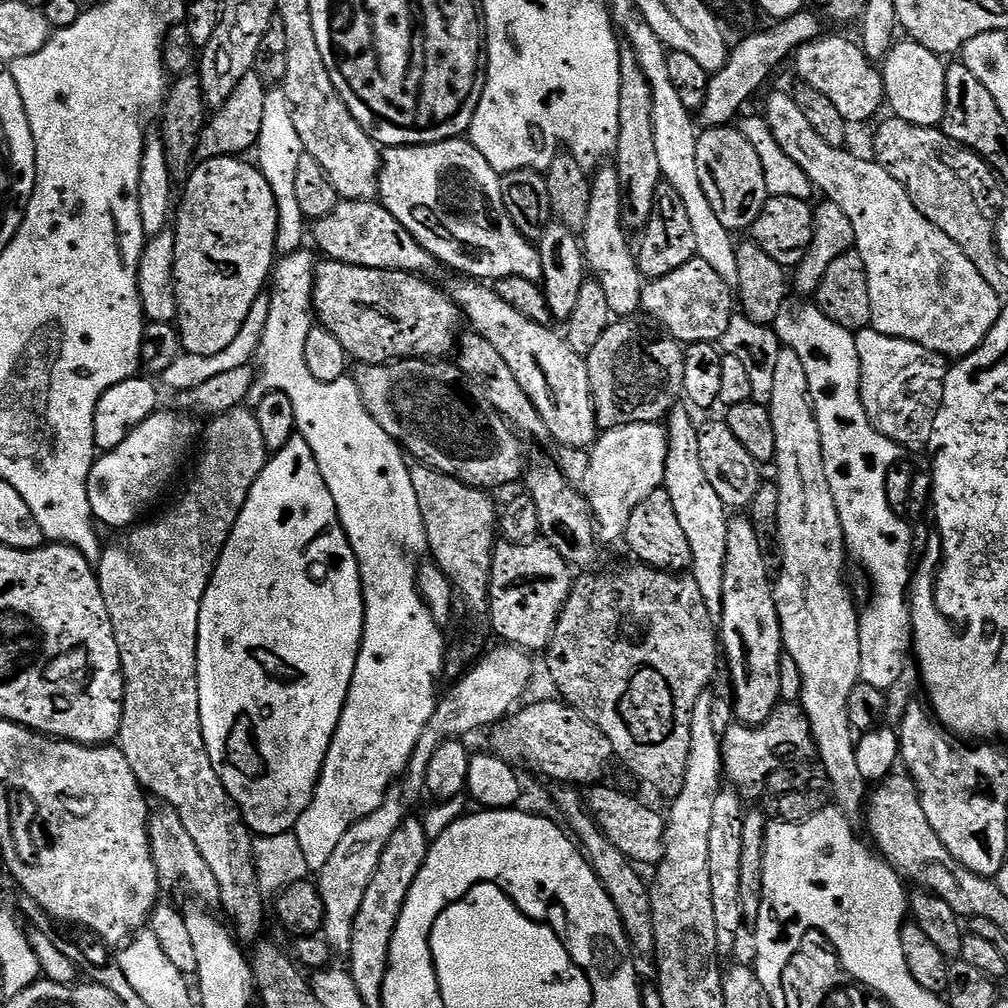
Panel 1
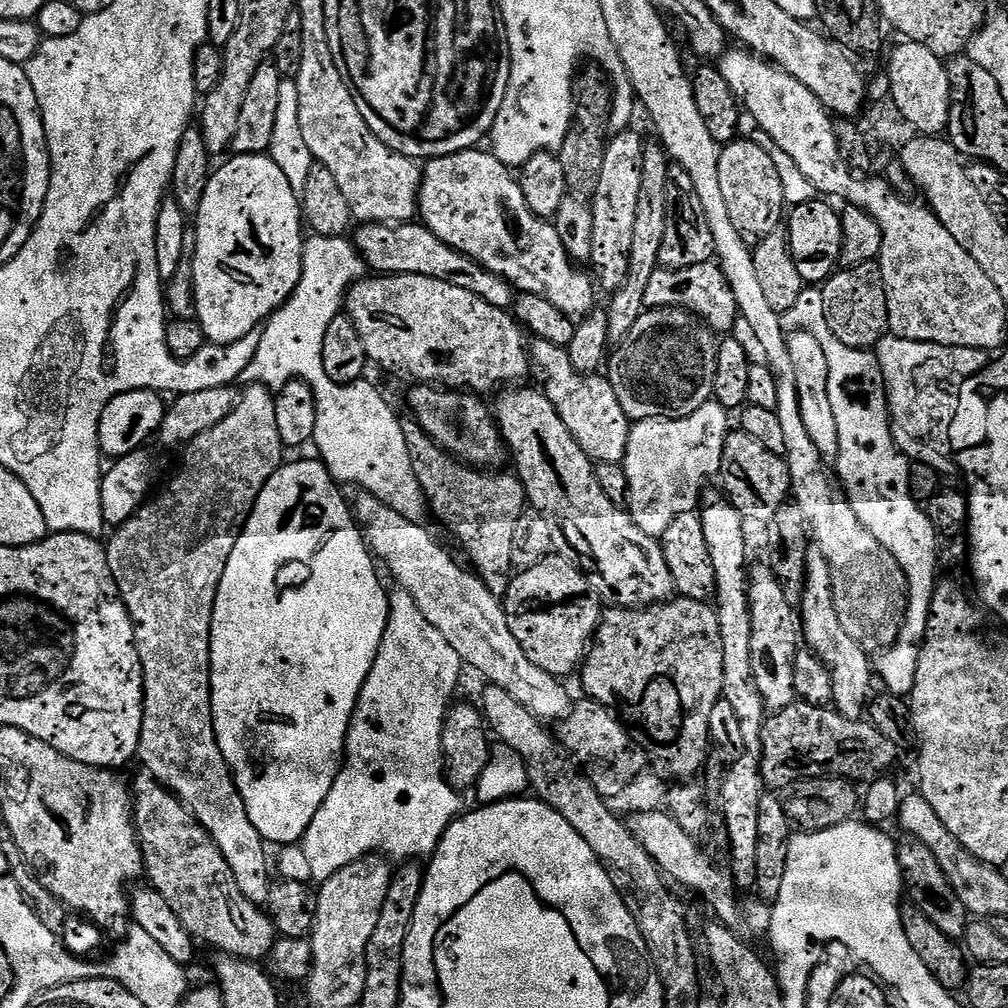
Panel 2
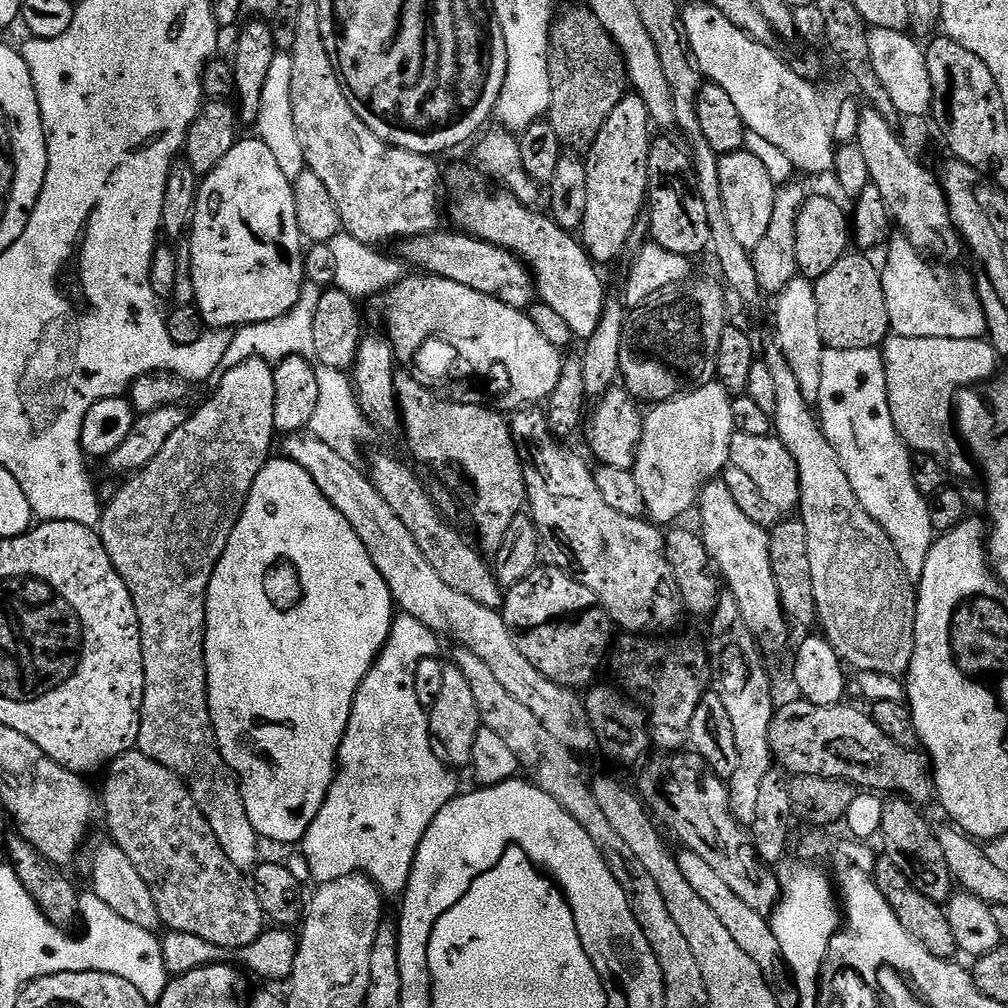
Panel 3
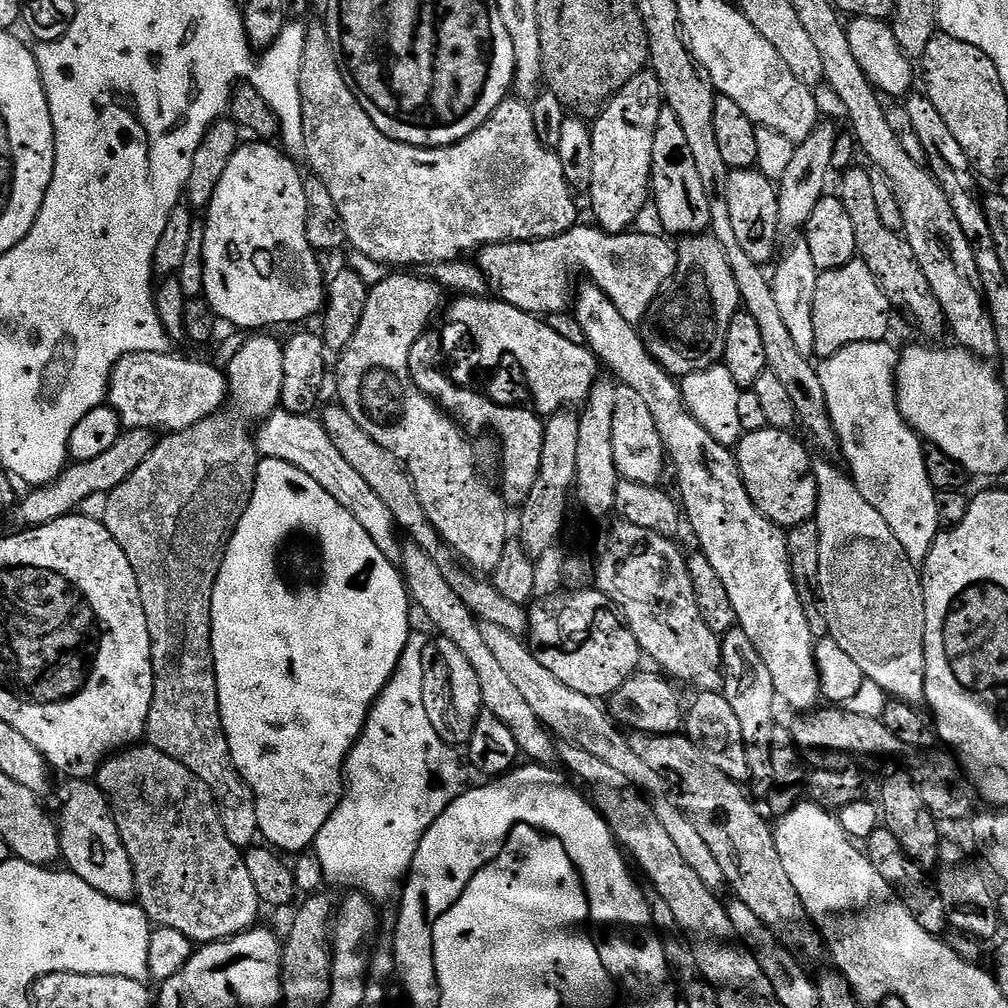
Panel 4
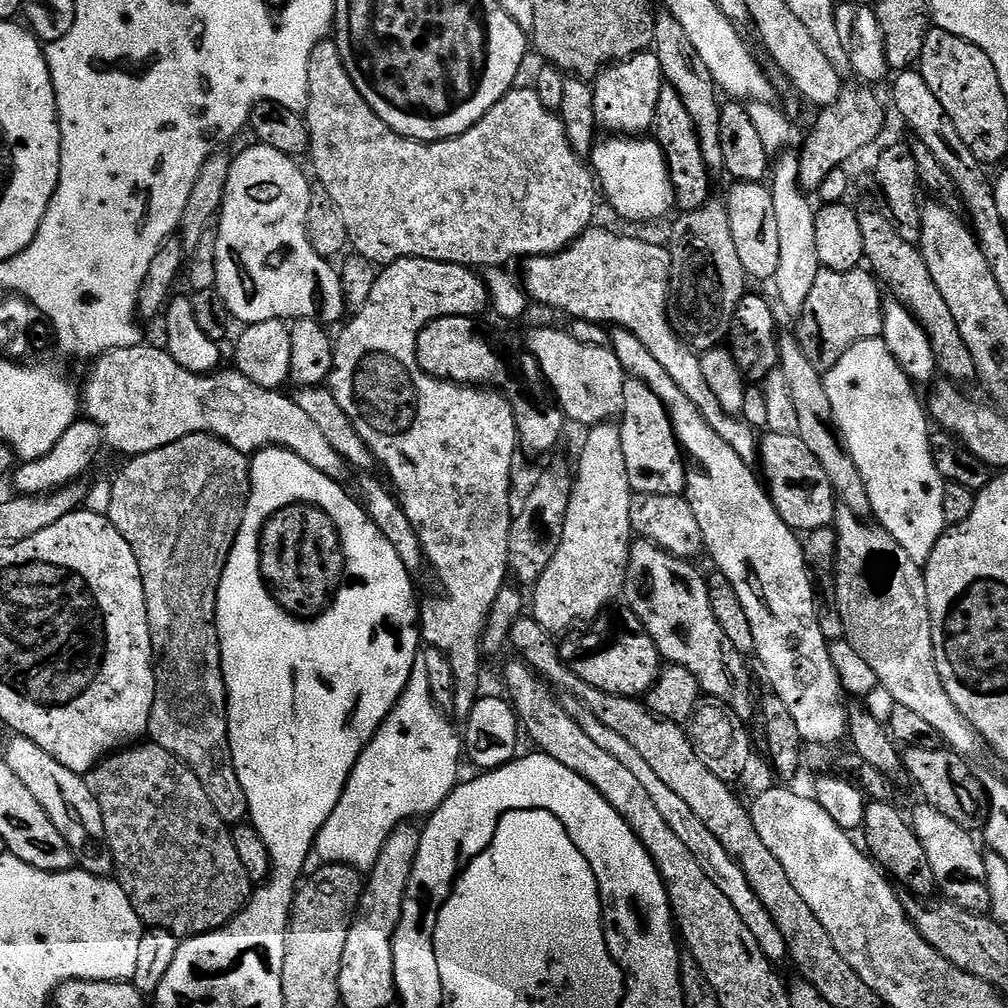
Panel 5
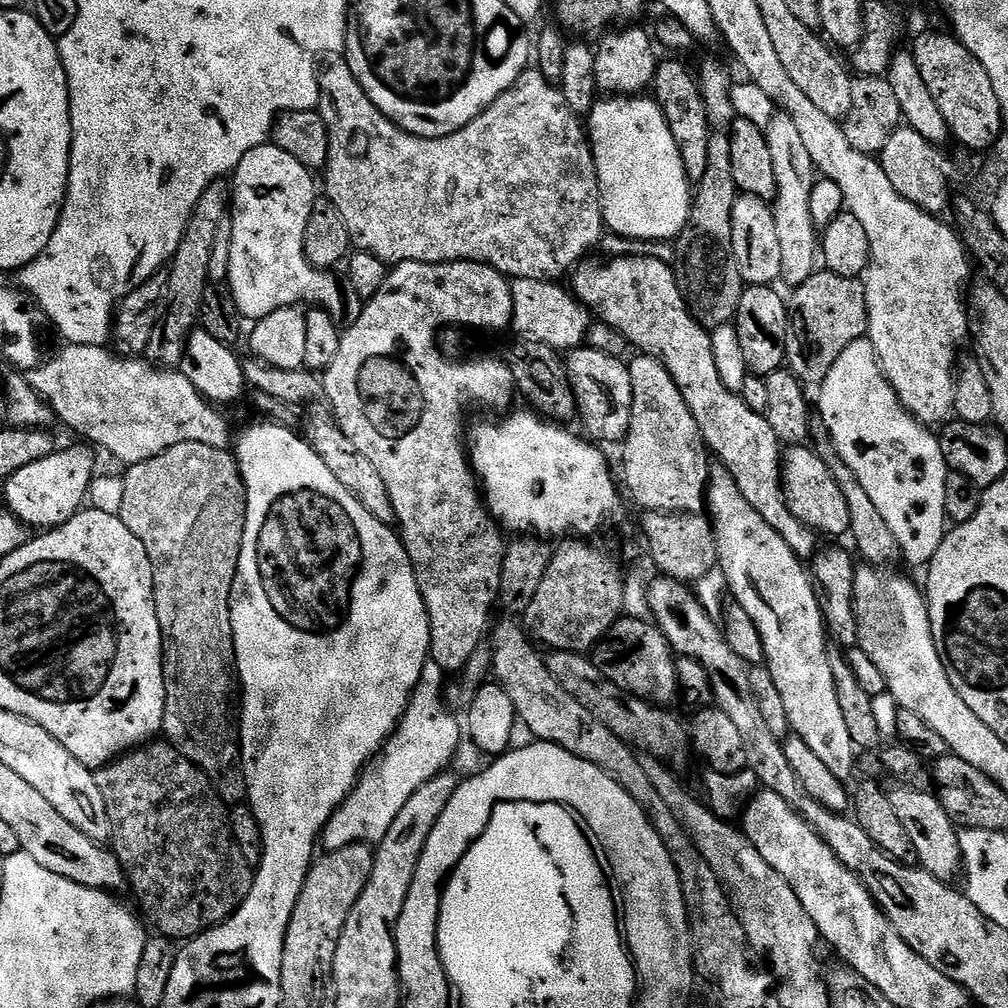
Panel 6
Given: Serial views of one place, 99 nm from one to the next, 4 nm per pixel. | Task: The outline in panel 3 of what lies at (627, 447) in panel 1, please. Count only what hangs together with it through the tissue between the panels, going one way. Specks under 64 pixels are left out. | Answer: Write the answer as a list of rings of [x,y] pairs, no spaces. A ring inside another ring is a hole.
[[[709,382],[647,409],[631,472],[645,499],[646,513],[657,525],[671,525],[676,522],[671,520],[686,515],[691,508],[693,511],[700,499],[700,489],[723,473],[730,442],[737,433],[732,401],[733,397],[720,383]]]

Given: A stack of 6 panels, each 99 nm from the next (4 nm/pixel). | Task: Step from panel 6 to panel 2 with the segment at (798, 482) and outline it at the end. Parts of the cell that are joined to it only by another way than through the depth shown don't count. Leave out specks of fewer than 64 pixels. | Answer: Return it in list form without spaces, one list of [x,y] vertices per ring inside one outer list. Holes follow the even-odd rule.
[[[739,430],[732,431],[723,437],[718,448],[720,480],[724,483],[723,491],[726,493],[727,499],[741,510],[772,507],[775,509],[777,506],[783,505],[789,499],[792,483],[788,473],[787,459],[766,450],[766,446],[762,446],[762,442],[750,438],[750,434]]]

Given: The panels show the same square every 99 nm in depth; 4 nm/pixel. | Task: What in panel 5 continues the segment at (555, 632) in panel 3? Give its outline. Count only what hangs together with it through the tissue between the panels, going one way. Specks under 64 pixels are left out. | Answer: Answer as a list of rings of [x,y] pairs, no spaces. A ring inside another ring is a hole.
[[[631,614],[625,616],[624,624],[628,629],[624,634],[618,627],[613,627],[610,621],[604,620],[605,618],[597,619],[587,629],[589,632],[585,636],[559,645],[560,657],[572,671],[577,672],[587,684],[594,685],[598,690],[615,696],[640,698],[660,677],[662,657],[658,646],[654,646],[654,638],[650,638],[639,618]]]

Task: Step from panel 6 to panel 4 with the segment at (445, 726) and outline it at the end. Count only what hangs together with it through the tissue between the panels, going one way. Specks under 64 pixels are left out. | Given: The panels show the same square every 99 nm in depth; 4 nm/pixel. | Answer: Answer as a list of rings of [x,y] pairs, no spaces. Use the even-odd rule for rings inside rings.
[[[409,635],[406,650],[390,682],[386,682],[382,694],[373,704],[362,734],[344,762],[344,793],[340,802],[316,835],[312,847],[330,883],[362,892],[380,906],[399,895],[426,830],[466,788],[459,754],[451,748],[453,745],[449,741],[438,736],[422,703],[422,650],[429,642],[428,636]]]

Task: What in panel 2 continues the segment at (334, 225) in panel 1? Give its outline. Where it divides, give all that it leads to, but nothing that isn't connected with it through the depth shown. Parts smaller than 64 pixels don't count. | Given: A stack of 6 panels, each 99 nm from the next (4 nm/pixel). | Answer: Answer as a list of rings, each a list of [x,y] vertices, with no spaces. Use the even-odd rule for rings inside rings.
[[[364,222],[354,235],[354,243],[362,253],[365,265],[372,264],[377,273],[391,274],[409,272],[422,274],[430,278],[438,278],[450,282],[454,286],[462,286],[462,290],[470,290],[470,294],[478,294],[490,306],[511,309],[514,304],[514,292],[503,276],[495,276],[488,268],[483,268],[477,260],[454,250],[442,238],[438,238],[420,222]]]

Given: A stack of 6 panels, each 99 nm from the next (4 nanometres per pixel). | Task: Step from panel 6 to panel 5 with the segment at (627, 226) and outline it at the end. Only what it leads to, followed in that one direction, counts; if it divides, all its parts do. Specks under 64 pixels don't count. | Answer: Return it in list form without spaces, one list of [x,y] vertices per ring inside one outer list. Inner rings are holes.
[[[624,134],[604,139],[593,147],[590,167],[598,181],[599,191],[603,199],[604,196],[608,199],[609,206],[624,220],[656,220],[673,211],[670,174],[664,151],[655,139],[629,138]]]

